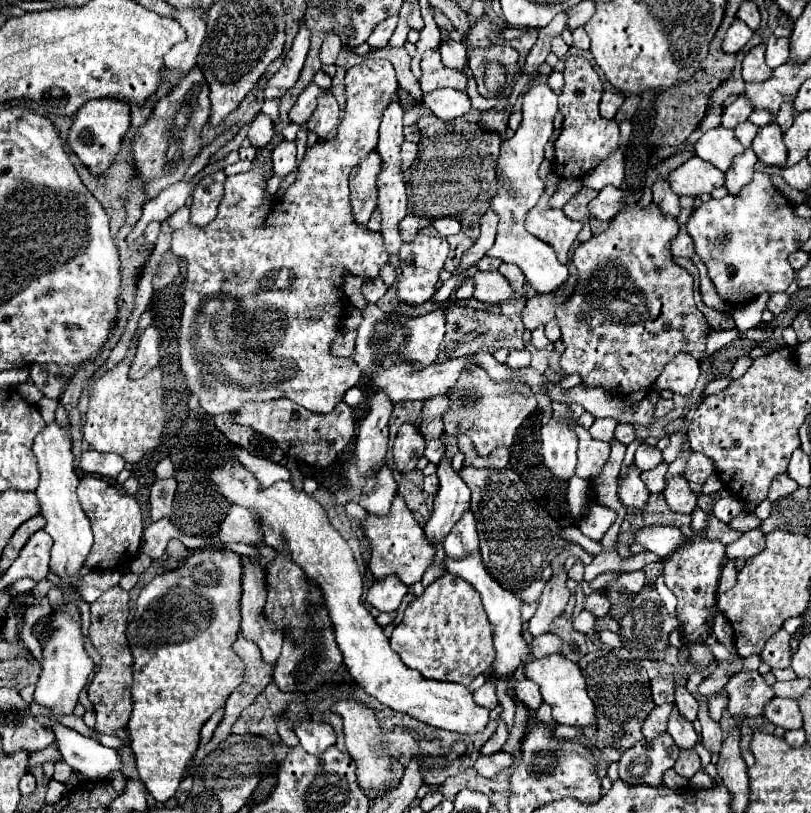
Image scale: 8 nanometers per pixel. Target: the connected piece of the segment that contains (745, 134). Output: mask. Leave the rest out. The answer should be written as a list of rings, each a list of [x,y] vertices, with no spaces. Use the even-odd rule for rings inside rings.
[[[745,120],[745,122],[737,124],[737,126],[733,128],[733,132],[735,132],[735,138],[737,138],[745,148],[749,148],[749,146],[751,146],[751,140],[753,140],[755,134],[757,134],[757,126],[751,124],[749,120]]]

